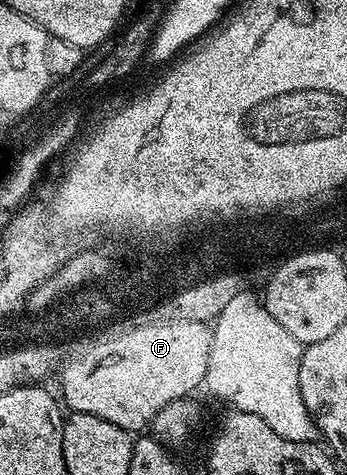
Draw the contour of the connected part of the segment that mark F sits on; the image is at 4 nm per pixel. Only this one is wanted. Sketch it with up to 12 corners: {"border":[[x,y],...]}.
{"border":[[163,320],[59,373],[72,412],[129,434],[204,384],[212,329]]}

